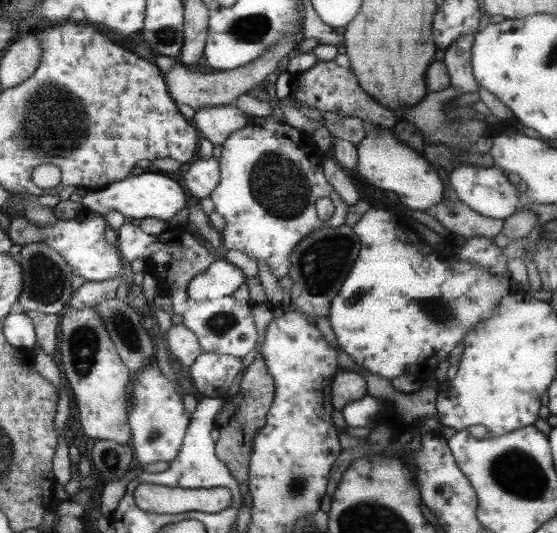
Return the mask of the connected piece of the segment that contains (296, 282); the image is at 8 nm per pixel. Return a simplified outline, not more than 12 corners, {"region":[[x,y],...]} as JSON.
{"region":[[346,224],[300,238],[290,307],[328,314],[360,245]]}

